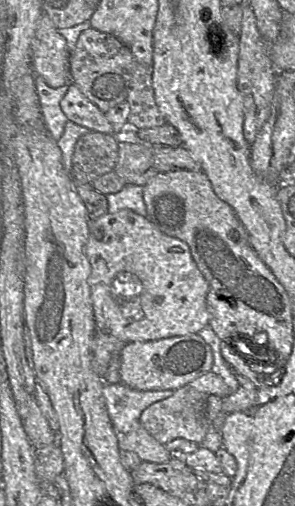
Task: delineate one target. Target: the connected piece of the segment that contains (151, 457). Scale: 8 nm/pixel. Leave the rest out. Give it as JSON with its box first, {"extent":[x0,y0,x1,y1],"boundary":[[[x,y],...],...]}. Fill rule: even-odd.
{"extent":[118,423,174,464],"boundary":[[[140,423],[130,432],[120,434],[118,441],[121,450],[136,453],[142,462],[160,464],[174,457],[164,444],[154,439]]]}

